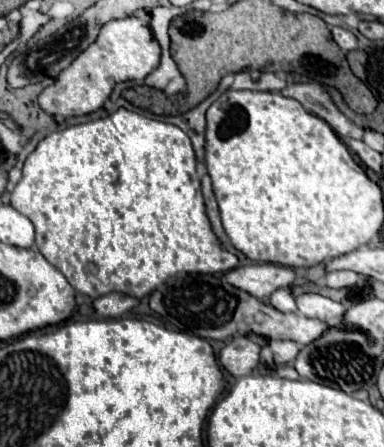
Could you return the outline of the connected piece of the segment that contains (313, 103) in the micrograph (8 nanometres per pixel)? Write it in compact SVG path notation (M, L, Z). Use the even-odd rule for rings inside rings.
M290 84L282 90L284 96L298 100L310 114L326 120L340 138L362 138L364 130L350 122L330 100L328 92L318 84Z

